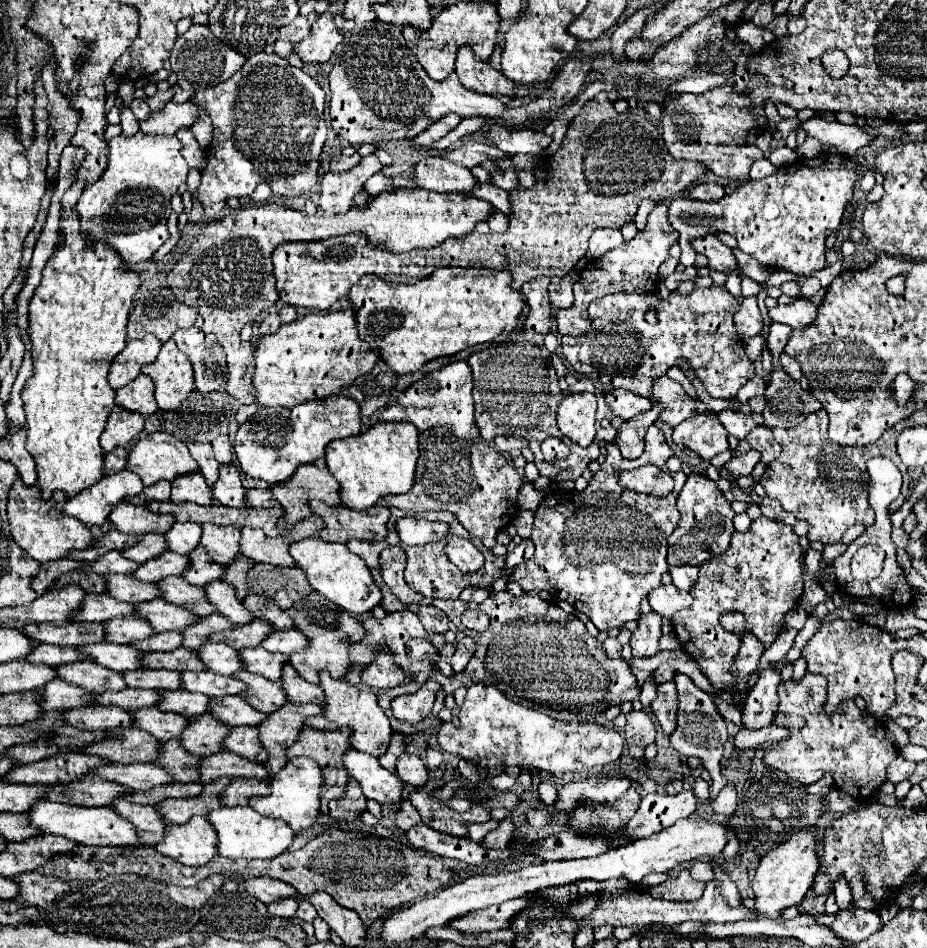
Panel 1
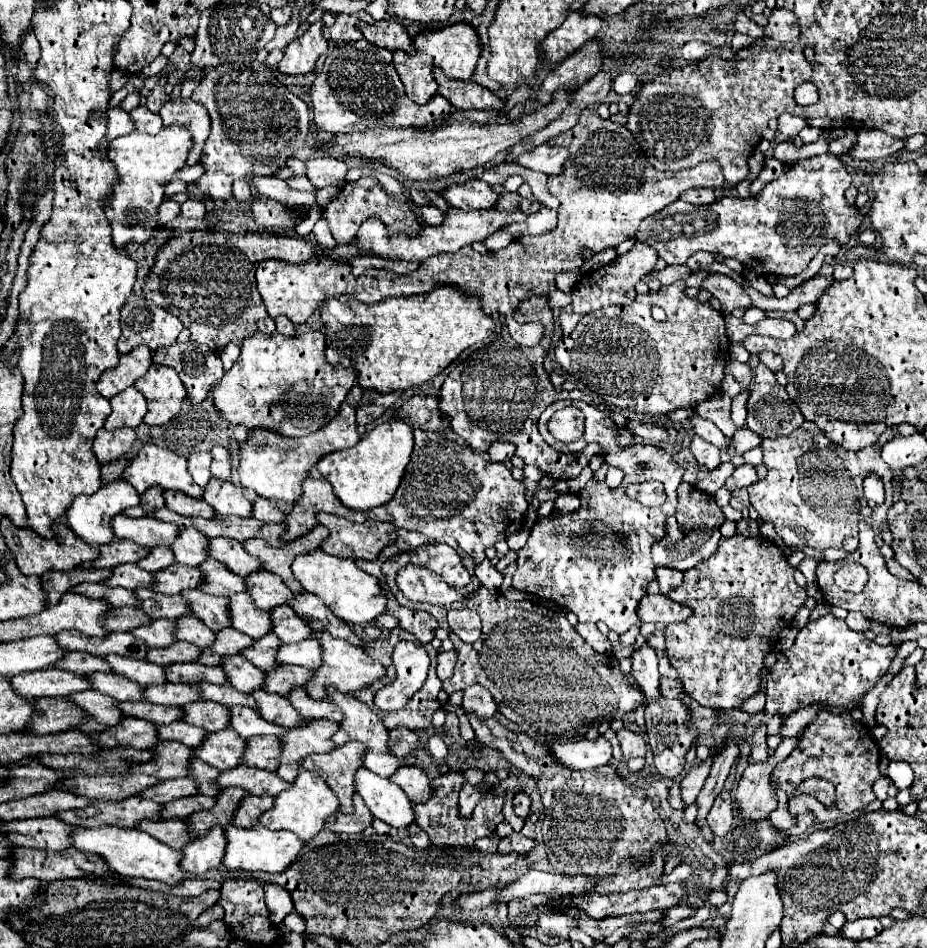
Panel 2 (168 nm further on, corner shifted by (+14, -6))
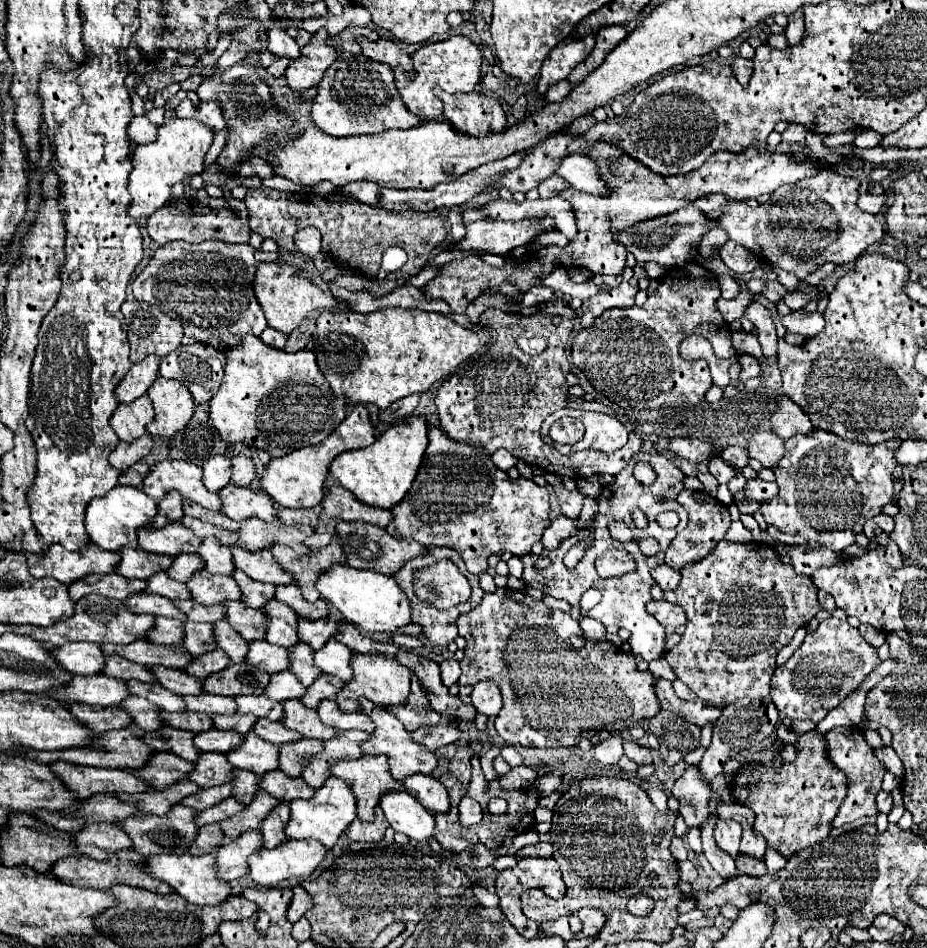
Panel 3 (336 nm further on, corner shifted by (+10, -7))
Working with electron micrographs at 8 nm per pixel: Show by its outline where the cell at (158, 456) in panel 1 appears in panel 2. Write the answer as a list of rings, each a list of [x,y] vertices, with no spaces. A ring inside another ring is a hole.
[[[149,446],[149,454],[139,452],[125,468],[123,478],[129,480],[139,494],[151,486],[161,486],[165,490],[203,498],[203,488],[193,482],[187,470],[187,458],[159,446]]]

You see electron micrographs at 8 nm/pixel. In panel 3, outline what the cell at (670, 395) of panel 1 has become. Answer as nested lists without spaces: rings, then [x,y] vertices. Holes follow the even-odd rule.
[[[727,445],[719,451],[719,457],[723,457],[725,461],[729,461],[731,465],[737,465],[737,467],[745,467],[747,465],[747,455],[745,455],[745,449],[739,447],[739,445]]]

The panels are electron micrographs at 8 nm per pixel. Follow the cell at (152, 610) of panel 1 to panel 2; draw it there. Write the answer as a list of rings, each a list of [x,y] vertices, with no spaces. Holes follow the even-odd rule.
[[[183,616],[179,620],[175,620],[177,624],[177,638],[179,640],[187,640],[191,644],[197,644],[201,648],[205,646],[213,646],[213,630],[209,630],[199,618],[193,616]]]

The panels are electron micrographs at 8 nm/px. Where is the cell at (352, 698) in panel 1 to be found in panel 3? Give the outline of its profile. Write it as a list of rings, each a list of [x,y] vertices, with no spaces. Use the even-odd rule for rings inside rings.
[[[361,697],[359,699],[359,705],[361,705],[361,711],[375,723],[375,731],[371,733],[371,737],[361,745],[361,751],[363,753],[371,753],[371,755],[385,755],[389,759],[389,773],[395,781],[403,781],[407,775],[413,775],[413,773],[423,773],[423,775],[431,775],[433,769],[437,767],[437,757],[435,753],[419,747],[417,743],[413,743],[411,735],[405,731],[403,723],[399,719],[395,719],[391,713],[387,713],[383,707],[371,703],[369,699]]]

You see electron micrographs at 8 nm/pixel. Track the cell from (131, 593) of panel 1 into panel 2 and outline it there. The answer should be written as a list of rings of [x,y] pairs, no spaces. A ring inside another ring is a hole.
[[[139,588],[135,594],[141,598],[141,610],[151,618],[169,618],[177,620],[183,616],[191,616],[189,602],[183,596],[167,596],[159,594],[151,588]]]

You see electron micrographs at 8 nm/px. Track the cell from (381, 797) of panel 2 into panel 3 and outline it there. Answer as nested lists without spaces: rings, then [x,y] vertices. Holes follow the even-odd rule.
[[[385,791],[379,799],[389,825],[415,841],[427,841],[433,835],[433,815],[407,791]]]

